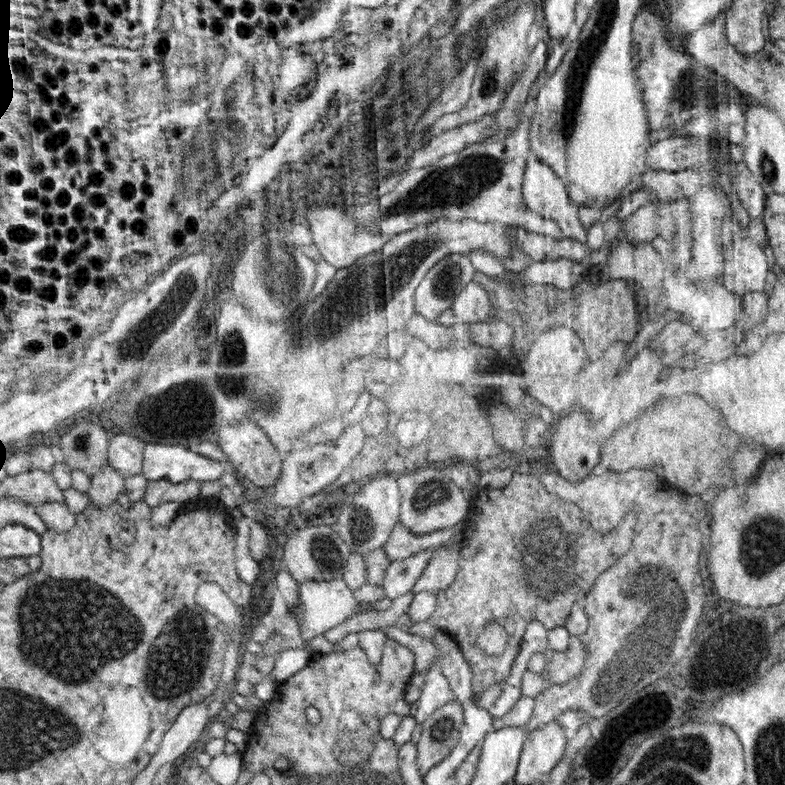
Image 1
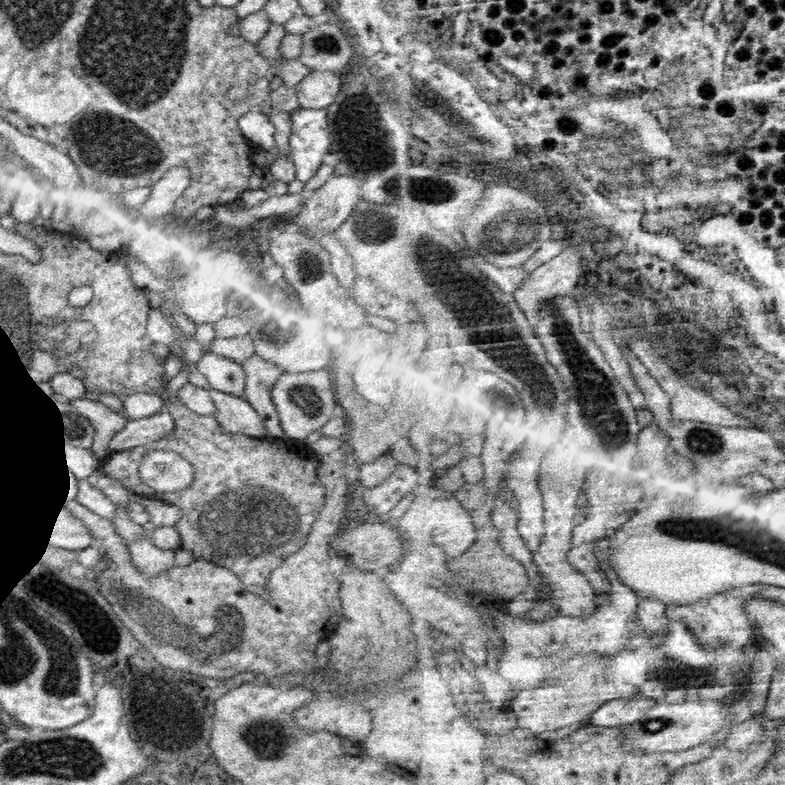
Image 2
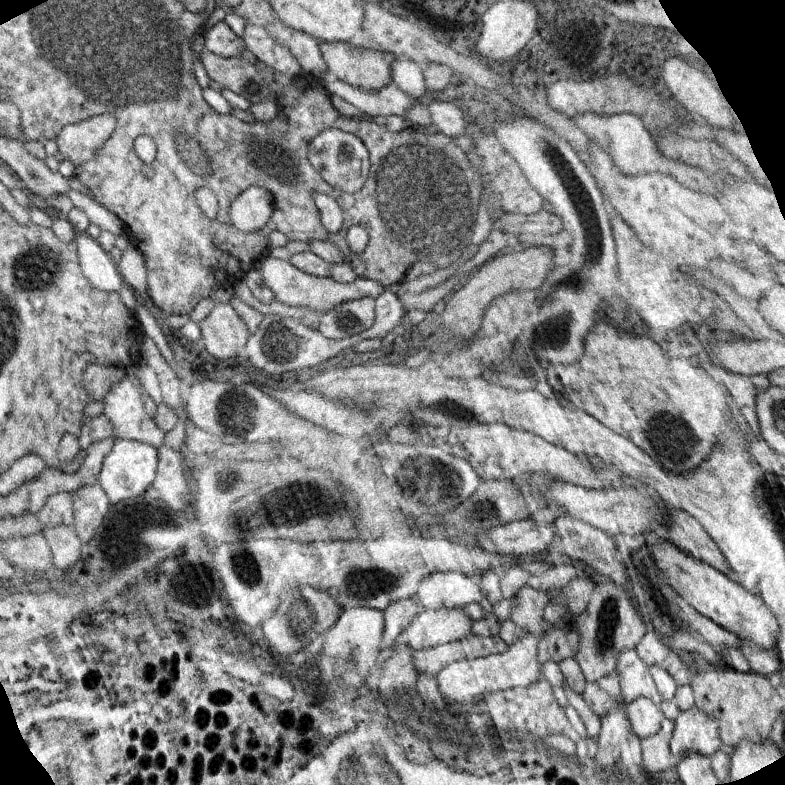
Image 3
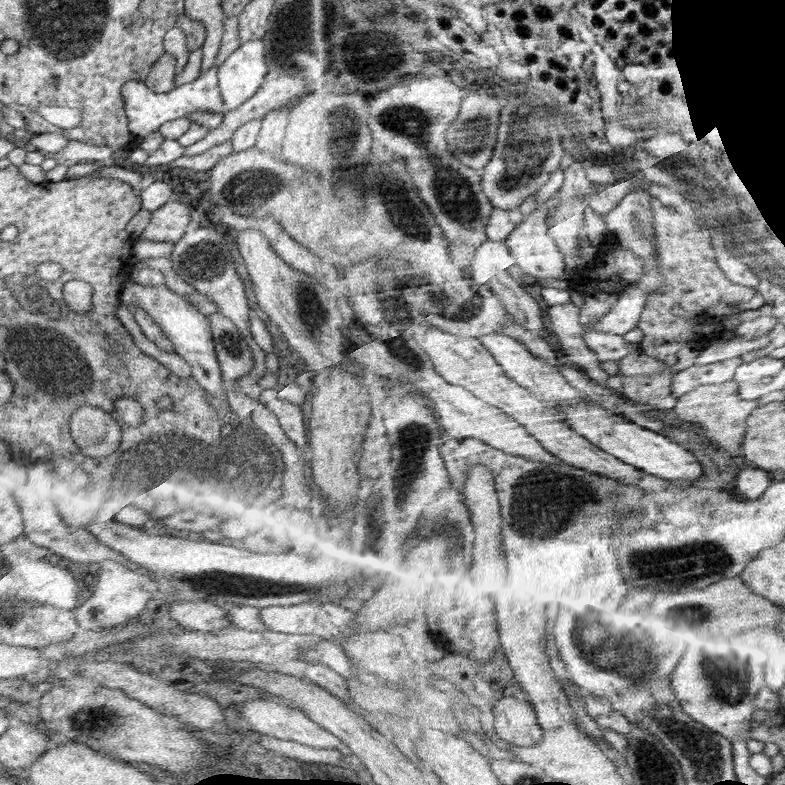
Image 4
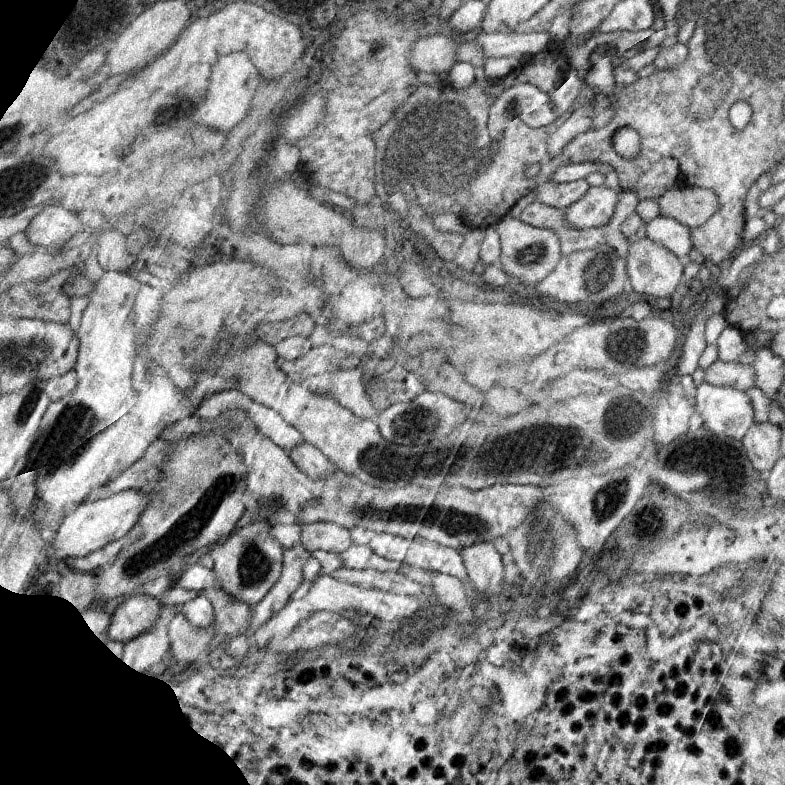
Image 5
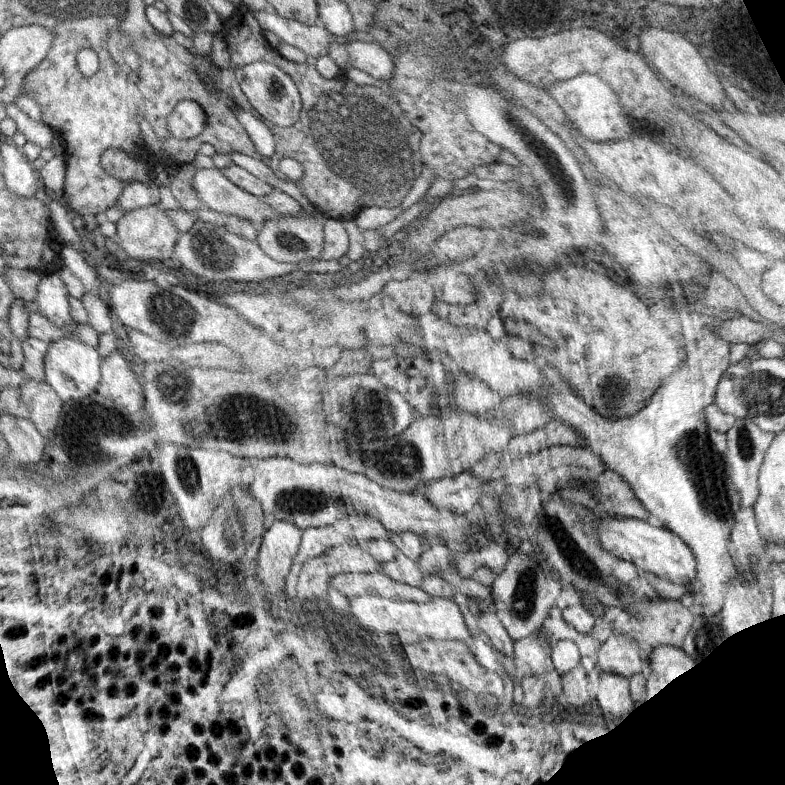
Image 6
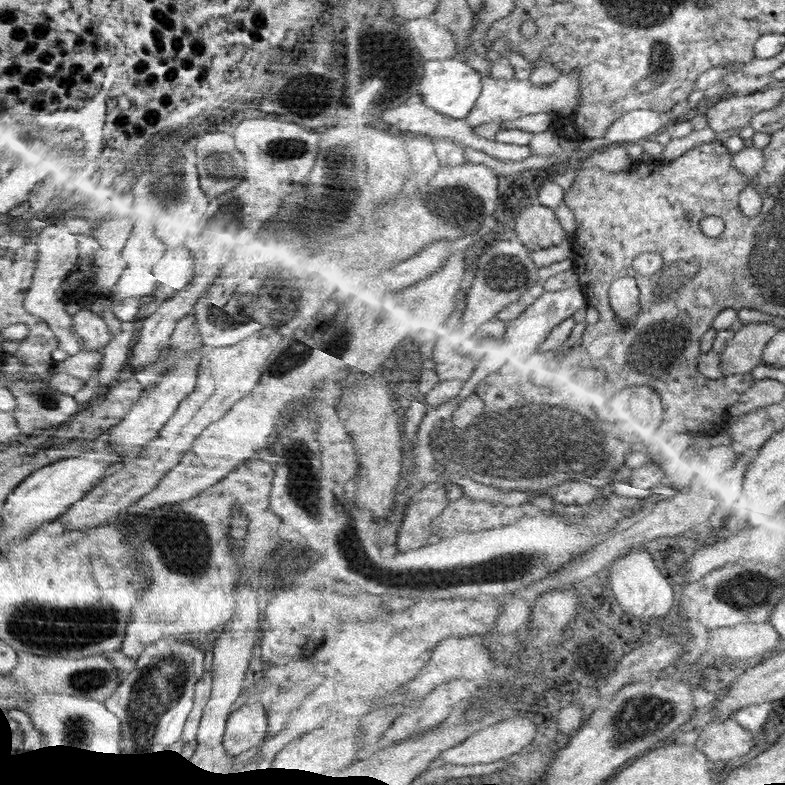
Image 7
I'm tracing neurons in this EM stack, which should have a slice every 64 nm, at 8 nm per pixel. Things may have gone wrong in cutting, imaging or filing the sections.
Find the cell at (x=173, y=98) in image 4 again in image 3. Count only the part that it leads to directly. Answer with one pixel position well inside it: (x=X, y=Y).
(x=123, y=404)

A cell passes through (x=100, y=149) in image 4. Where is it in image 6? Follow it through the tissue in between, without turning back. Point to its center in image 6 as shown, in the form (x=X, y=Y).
(x=18, y=173)

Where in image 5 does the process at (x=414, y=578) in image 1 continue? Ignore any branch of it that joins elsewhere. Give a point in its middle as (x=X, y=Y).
(x=593, y=209)

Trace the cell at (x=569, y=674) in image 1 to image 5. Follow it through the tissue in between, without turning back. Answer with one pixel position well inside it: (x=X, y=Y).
(x=437, y=53)

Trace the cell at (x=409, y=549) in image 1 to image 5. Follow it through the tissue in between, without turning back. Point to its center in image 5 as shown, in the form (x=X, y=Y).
(x=537, y=214)

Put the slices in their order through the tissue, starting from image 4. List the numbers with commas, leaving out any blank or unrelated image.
4, 7, 3, 6, 5, 2, 1

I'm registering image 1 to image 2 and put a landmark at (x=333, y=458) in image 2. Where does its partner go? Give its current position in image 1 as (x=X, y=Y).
(x=486, y=470)

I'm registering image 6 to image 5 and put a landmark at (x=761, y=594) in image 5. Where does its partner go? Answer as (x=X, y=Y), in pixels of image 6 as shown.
(x=37, y=558)

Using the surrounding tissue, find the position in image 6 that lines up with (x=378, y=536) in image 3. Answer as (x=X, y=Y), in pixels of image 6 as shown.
(x=303, y=459)

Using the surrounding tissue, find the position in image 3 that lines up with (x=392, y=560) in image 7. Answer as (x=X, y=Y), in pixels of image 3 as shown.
(x=576, y=234)

